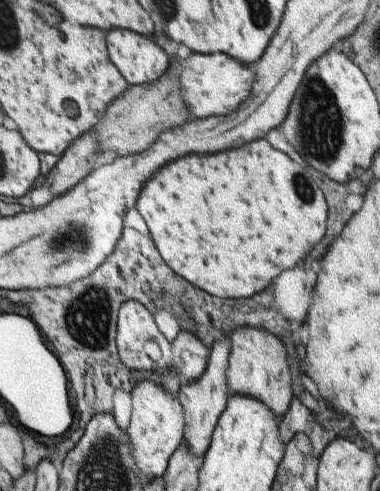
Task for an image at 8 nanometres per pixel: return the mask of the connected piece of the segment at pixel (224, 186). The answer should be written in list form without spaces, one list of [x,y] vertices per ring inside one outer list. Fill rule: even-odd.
[[[264,139],[246,143],[246,145],[242,145],[238,149],[230,149],[230,151],[220,151],[220,153],[212,153],[212,155],[186,155],[186,157],[180,157],[178,163],[170,161],[170,165],[158,169],[158,173],[154,173],[154,177],[150,181],[146,181],[146,185],[142,187],[142,197],[140,195],[137,197],[134,206],[136,209],[142,209],[142,217],[146,217],[146,225],[150,225],[150,237],[154,237],[154,245],[158,245],[158,253],[162,253],[162,257],[166,257],[166,265],[170,265],[170,269],[174,269],[174,273],[184,277],[188,283],[198,285],[198,289],[224,299],[251,299],[254,294],[266,289],[270,285],[270,281],[278,273],[282,273],[282,269],[292,269],[302,257],[306,257],[306,253],[322,239],[322,235],[326,231],[326,209],[328,209],[320,189],[316,187],[314,179],[304,171],[304,167],[294,163],[282,151],[272,149]],[[296,183],[304,185],[304,189],[306,189],[304,193],[308,197],[300,195]]]

